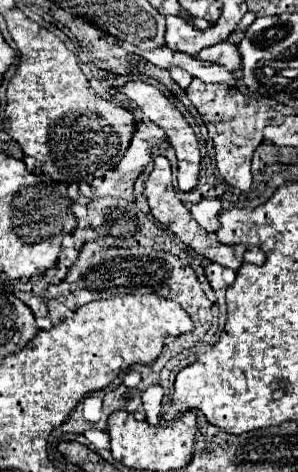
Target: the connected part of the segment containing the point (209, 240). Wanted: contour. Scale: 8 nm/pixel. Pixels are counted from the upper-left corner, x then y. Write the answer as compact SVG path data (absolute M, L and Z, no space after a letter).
M157 156L155 158L155 168L153 168L153 172L149 174L149 178L145 182L145 194L147 194L149 208L151 208L151 214L155 216L155 220L159 224L163 224L179 242L183 242L187 248L195 250L199 256L203 256L203 258L207 258L211 262L217 262L221 266L233 268L233 270L237 270L243 262L251 262L251 264L257 264L257 266L261 266L265 262L265 252L259 246L225 246L225 244L221 244L217 240L215 234L205 232L193 220L191 212L181 204L181 200L175 194L173 176L171 176L171 164L169 164L169 160L165 156Z

